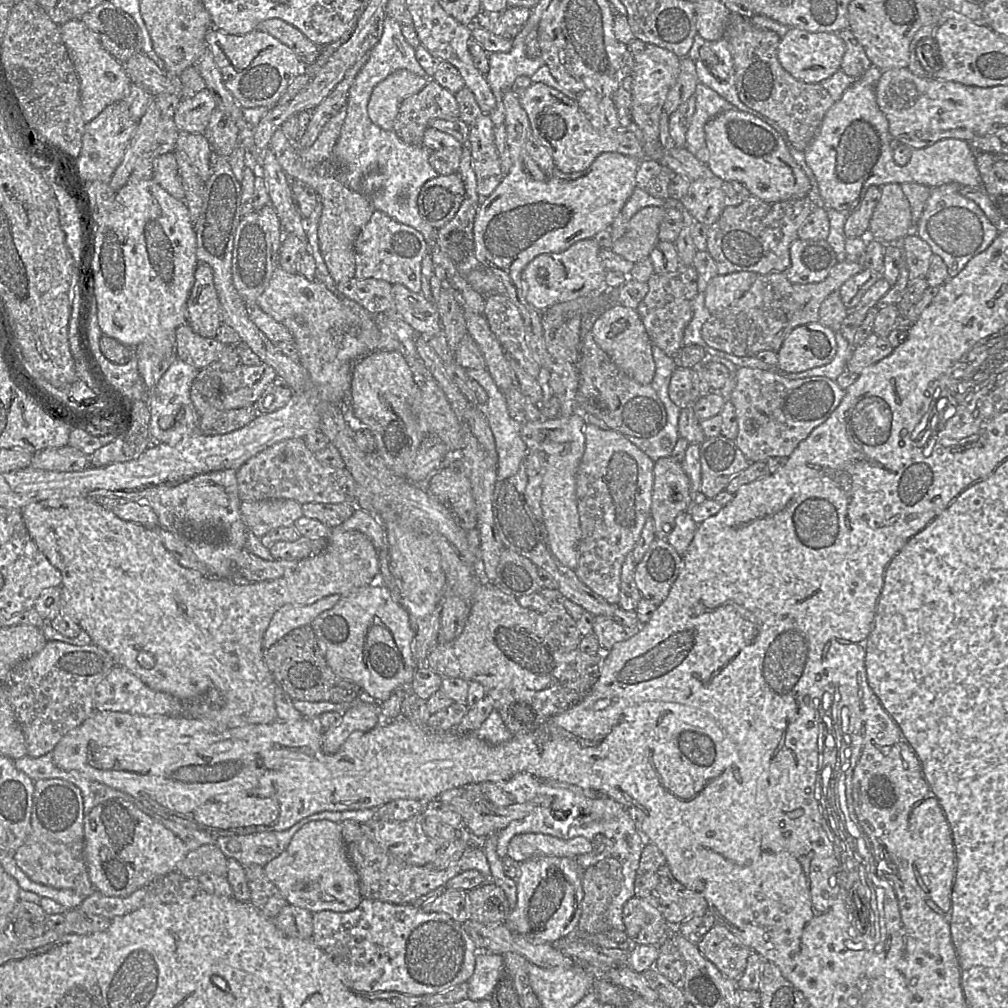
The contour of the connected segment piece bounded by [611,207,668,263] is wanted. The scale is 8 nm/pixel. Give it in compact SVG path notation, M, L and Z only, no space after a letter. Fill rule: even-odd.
M645 207L633 216L611 251L637 263L648 258L660 241L659 227L667 214L664 207Z

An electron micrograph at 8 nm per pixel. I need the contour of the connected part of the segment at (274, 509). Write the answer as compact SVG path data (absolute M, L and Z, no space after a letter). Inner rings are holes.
M270 499L261 501L242 502L241 517L250 533L261 538L268 532L280 528L293 526L295 521L303 516L302 504L290 499Z

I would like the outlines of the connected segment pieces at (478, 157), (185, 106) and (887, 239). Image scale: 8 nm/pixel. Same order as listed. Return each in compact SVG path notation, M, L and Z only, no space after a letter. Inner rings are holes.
M482 114L476 121L469 125L467 146L470 152L471 166L476 176L478 199L488 197L499 186L504 176L495 146L494 128L495 123L488 114Z
M205 89L186 96L176 109L173 120L181 132L205 134L210 117L218 105L215 93Z
M885 184L881 188L881 198L870 220L867 231L868 238L887 244L897 244L903 237L911 233L912 213L910 203L905 196L901 184Z

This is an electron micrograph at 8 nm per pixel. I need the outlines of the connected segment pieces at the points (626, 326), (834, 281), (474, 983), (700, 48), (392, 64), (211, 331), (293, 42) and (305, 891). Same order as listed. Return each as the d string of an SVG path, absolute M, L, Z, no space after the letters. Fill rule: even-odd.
M612 304L594 320L590 333L598 346L628 376L640 384L650 384L655 375L652 344L637 309Z
M851 261L837 263L821 282L799 284L791 282L784 273L758 274L751 288L736 302L712 316L703 324L701 336L711 348L739 357L755 356L761 351L777 352L785 338L796 327L819 321L819 310L823 301L851 277L863 270L861 264Z
M488 951L476 954L475 969L468 983L467 998L470 1000L490 1000L503 970L503 956Z
M696 36L687 56L695 62L699 83L717 92L734 109L762 117L744 105L738 97L734 60L727 38L723 36L716 41L707 41Z
M390 17L385 18L381 38L376 46L371 50L368 60L357 74L356 79L349 90L345 107L347 114L341 129L341 134L338 142L333 149L332 160L333 165L336 165L337 167L338 180L340 180L345 185L347 181L349 179L353 179L353 177L362 177L363 175L369 173L376 173L381 175L383 177L382 186L376 192L374 192L369 199L375 210L384 213L398 223L418 230L423 234L430 245L435 244L438 248L440 248L438 244L439 230L436 230L427 225L421 219L417 207L417 199L422 186L427 181L439 176L429 163L429 156L432 151L426 149L423 146L414 146L407 144L400 137L398 137L394 130L390 131L380 128L371 121L367 110L369 99L375 87L394 72L404 69L419 76L426 75L426 72L423 70L416 59L416 48L412 47L404 38L402 34L402 27L403 25L396 20Z
M200 264L195 271L195 282L187 302L185 325L202 337L214 339L222 324L212 269Z
M280 19L263 21L258 30L278 39L306 63L313 64L322 52L323 46L315 44L300 30Z
M315 820L304 824L293 835L287 848L263 869L289 904L312 913L351 911L363 899L358 874L348 858L341 826L337 822Z

